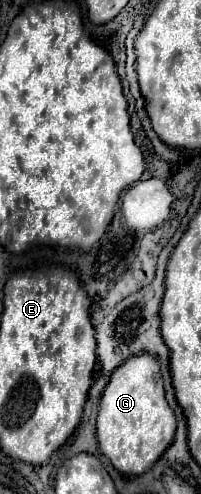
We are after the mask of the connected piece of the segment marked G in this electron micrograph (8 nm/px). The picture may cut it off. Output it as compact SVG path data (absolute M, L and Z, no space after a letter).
M151 354L127 358L105 386L97 414L97 446L103 456L125 476L139 476L149 470L169 448L175 434L175 416L165 400L159 362Z

